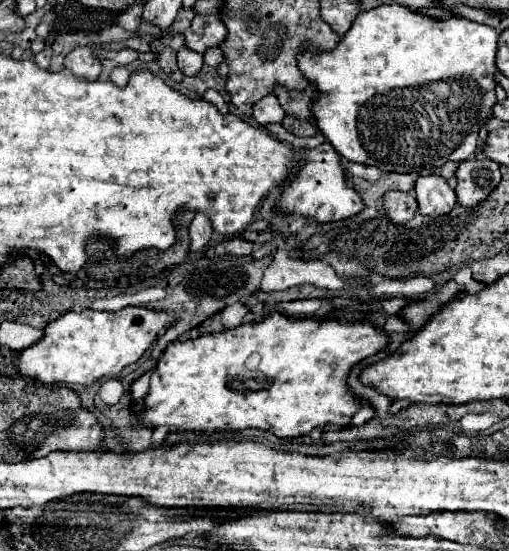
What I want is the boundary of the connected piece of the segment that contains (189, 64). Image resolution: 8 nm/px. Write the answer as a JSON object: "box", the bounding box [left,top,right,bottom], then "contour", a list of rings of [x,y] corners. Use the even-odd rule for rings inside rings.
{"box":[177,47,203,75],"contour":[[[181,47],[177,53],[177,65],[185,75],[195,75],[203,67],[203,55],[189,51],[189,47]]]}

